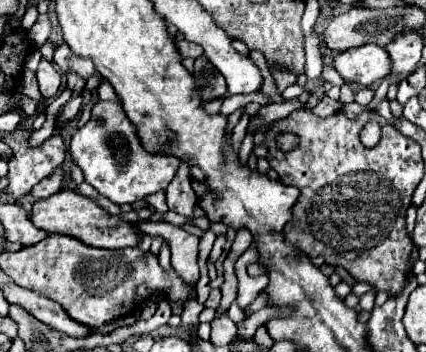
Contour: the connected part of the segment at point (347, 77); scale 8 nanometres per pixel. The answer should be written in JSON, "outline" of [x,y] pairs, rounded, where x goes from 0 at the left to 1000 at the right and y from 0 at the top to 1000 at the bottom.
{"outline":[[[857,125],[847,136],[796,148],[782,165],[782,193],[796,205],[796,216],[810,233],[800,244],[800,278],[796,278],[800,295],[810,295],[829,290],[829,256],[819,244],[824,233],[843,244],[871,244],[913,210],[918,176],[904,136],[880,125]]]}

